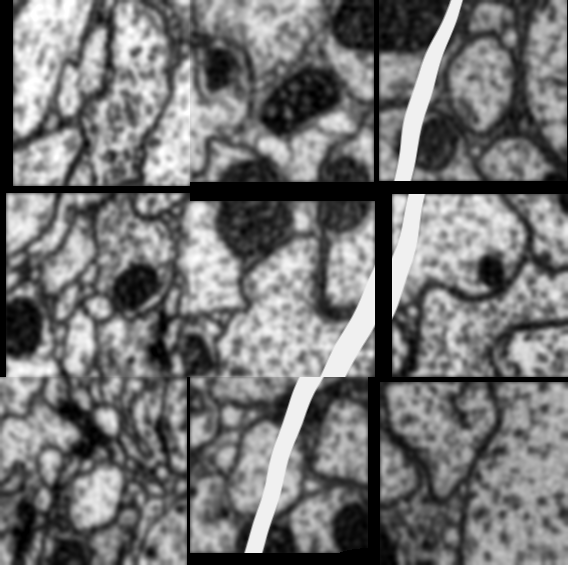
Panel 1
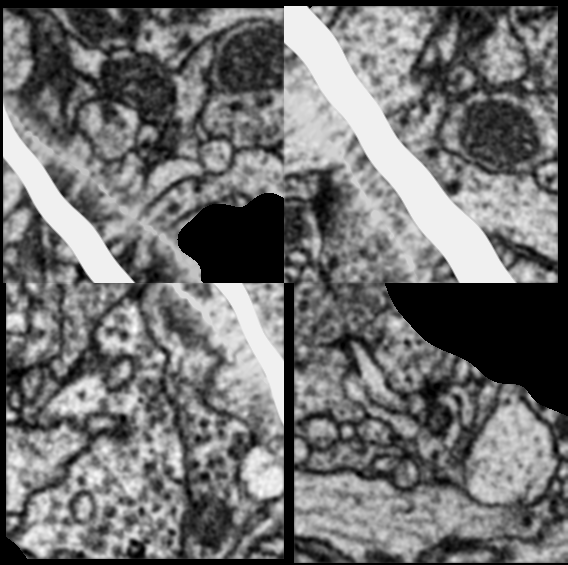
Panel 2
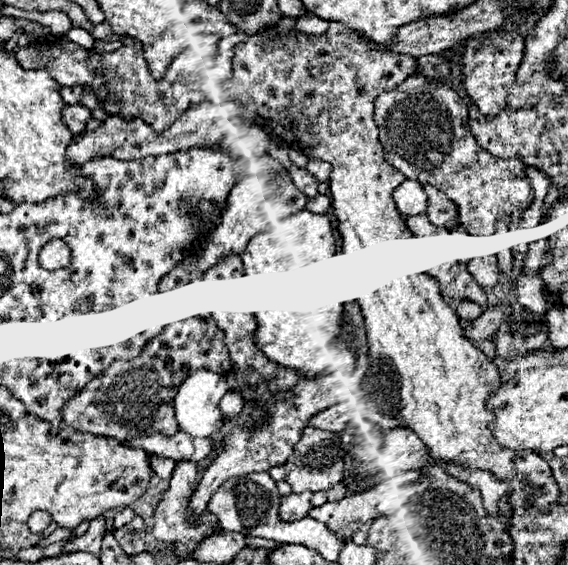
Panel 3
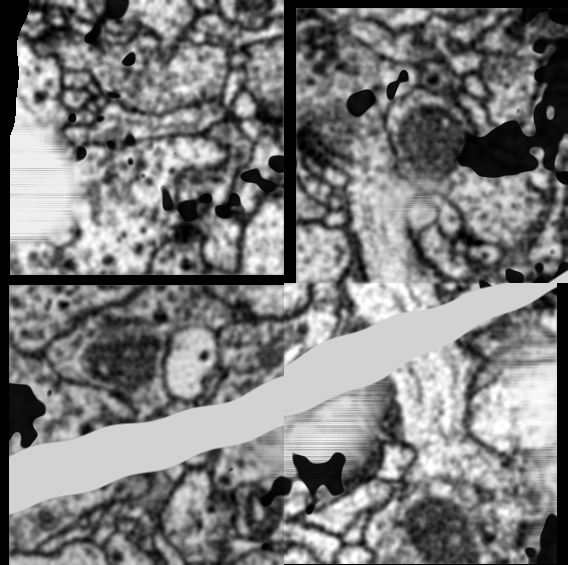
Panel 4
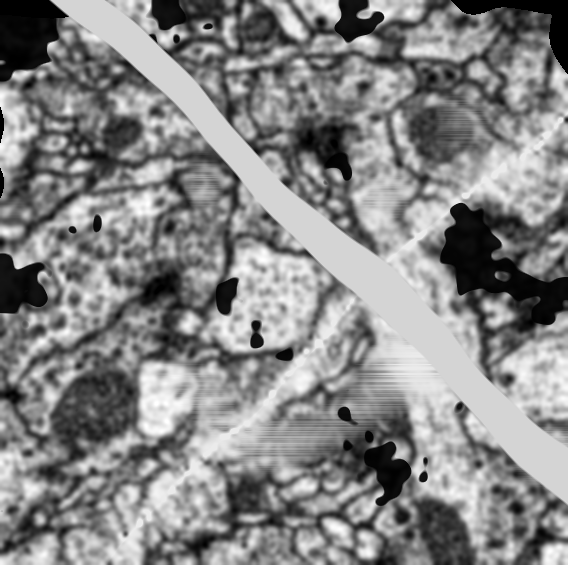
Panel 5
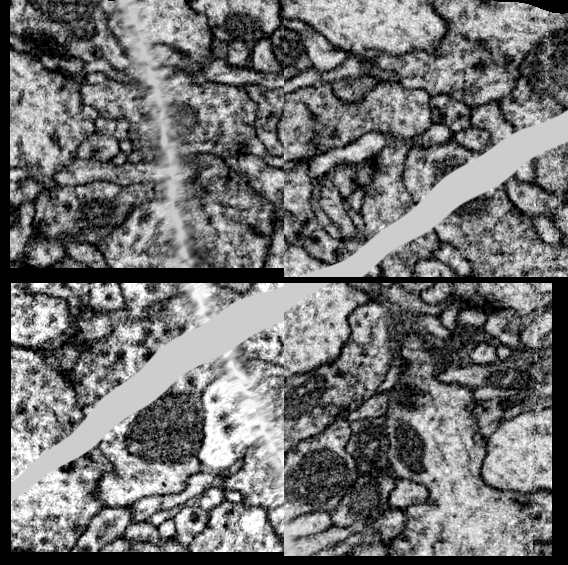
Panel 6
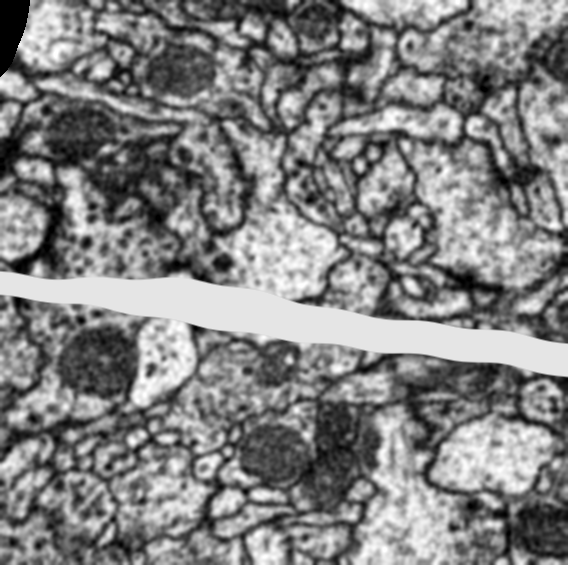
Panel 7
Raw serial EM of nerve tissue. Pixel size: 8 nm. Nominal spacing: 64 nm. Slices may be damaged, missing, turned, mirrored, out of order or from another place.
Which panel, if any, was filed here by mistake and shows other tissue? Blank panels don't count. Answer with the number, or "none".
1

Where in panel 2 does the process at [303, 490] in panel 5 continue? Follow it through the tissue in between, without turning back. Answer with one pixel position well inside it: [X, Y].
[131, 175]

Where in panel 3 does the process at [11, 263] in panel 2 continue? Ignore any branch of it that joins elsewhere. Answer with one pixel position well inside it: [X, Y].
[184, 532]

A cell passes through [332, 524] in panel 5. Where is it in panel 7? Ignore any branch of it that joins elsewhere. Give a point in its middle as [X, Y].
[304, 564]

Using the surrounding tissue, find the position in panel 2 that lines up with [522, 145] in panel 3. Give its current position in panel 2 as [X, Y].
[307, 335]

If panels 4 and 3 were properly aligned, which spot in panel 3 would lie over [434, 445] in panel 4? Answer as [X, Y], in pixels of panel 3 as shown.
[442, 439]

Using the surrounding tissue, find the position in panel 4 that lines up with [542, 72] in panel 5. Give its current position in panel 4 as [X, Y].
[534, 89]

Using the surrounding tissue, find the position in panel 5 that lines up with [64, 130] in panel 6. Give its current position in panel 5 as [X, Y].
[11, 125]

